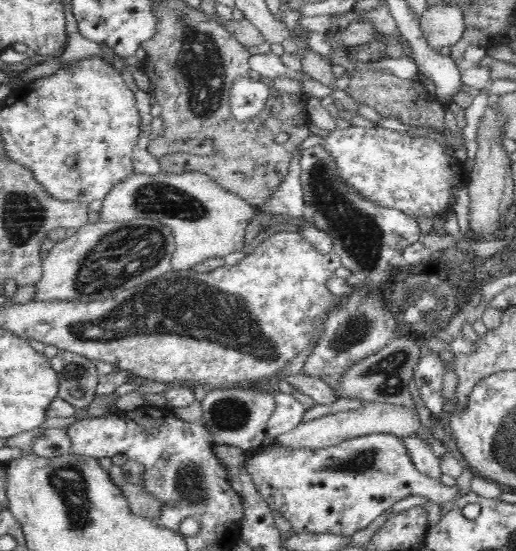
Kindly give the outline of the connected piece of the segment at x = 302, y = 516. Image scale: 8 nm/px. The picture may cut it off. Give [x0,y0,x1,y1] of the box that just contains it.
[245,433,460,535]

